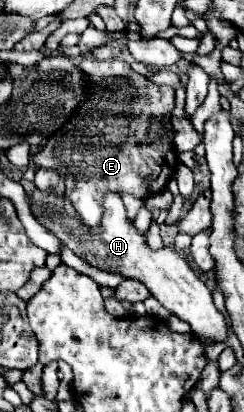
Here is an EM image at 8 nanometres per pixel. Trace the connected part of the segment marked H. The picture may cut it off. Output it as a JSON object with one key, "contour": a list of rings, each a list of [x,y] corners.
{"contour":[[[33,190],[25,194],[31,206],[33,218],[45,226],[51,234],[55,234],[69,250],[73,250],[79,258],[87,260],[91,266],[107,272],[119,272],[125,278],[135,278],[143,282],[151,294],[175,316],[191,324],[193,334],[211,338],[215,342],[227,340],[227,326],[223,320],[223,314],[213,306],[211,292],[207,284],[191,270],[187,260],[175,252],[173,248],[161,248],[151,250],[145,242],[145,234],[139,234],[133,226],[133,222],[127,218],[125,204],[119,194],[107,192],[103,198],[103,220],[97,228],[89,228],[83,224],[83,220],[77,216],[73,204],[55,192],[41,192]]]}

